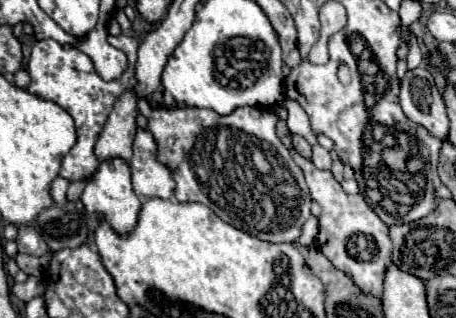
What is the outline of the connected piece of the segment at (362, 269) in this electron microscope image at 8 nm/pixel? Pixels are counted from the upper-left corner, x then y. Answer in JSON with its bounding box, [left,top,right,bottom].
[277,120,393,296]

